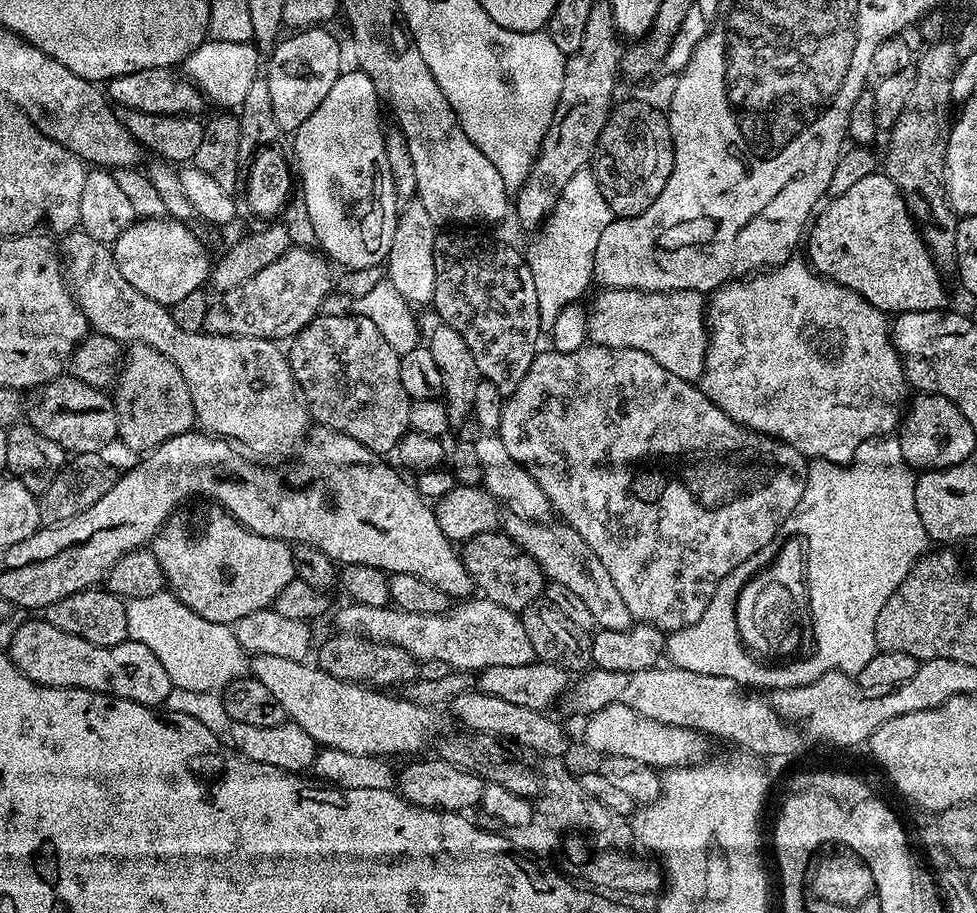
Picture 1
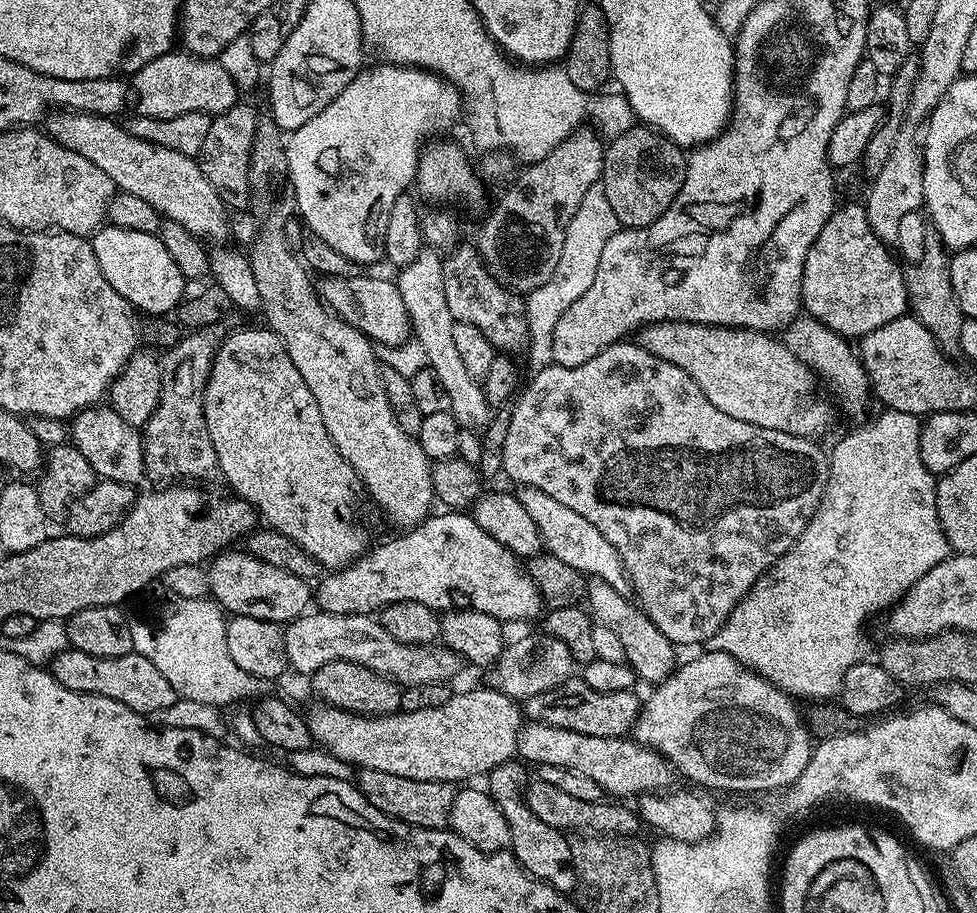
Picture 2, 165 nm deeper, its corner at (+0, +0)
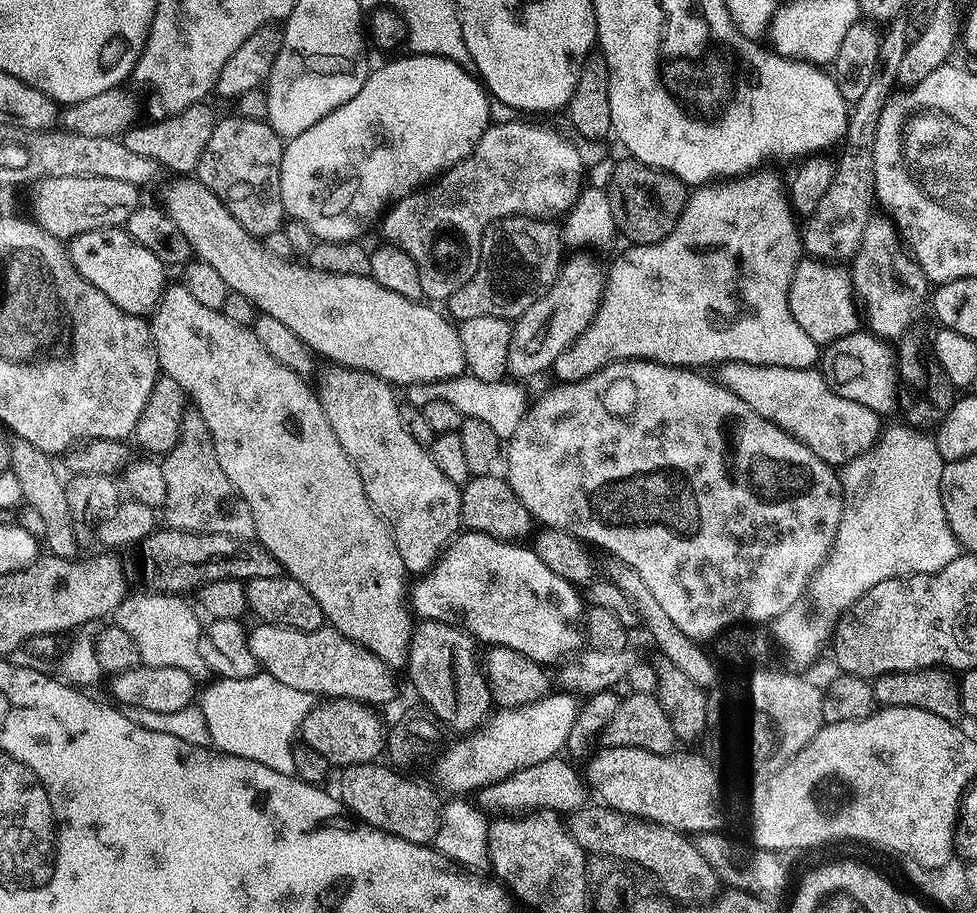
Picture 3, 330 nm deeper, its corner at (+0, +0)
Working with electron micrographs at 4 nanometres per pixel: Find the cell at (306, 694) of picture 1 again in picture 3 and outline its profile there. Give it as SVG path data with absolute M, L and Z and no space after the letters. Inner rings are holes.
M549 691L547 696L526 706L493 711L483 726L456 738L449 748L447 745L434 764L441 786L449 788L452 794L471 793L517 772L519 768L560 756L565 751L570 726L574 726L574 718L581 706L581 701L575 700L571 691L563 691Z

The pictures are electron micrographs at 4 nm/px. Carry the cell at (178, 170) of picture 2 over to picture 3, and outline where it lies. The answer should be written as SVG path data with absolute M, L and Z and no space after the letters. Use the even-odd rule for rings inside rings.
M195 178L177 180L180 181L173 186L168 196L166 211L168 216L178 222L182 234L186 234L191 241L193 253L214 266L216 273L225 280L229 292L243 294L250 298L259 313L278 318L278 322L290 326L290 330L294 330L294 334L302 338L304 345L311 348L317 357L325 356L332 360L328 362L341 368L369 372L393 386L434 384L439 380L465 375L466 365L457 325L441 309L441 313L436 309L439 307L402 298L402 294L394 294L394 290L378 286L371 275L324 273L310 268L307 263L295 264L295 259L279 257L267 249L263 239L251 236L205 184Z

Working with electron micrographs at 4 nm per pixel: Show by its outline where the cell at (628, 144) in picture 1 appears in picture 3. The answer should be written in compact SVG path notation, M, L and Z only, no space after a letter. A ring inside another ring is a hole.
M624 158L613 170L606 183L606 191L617 233L621 237L624 235L632 244L662 242L662 238L674 230L690 195L689 185L682 183L674 174L631 158Z

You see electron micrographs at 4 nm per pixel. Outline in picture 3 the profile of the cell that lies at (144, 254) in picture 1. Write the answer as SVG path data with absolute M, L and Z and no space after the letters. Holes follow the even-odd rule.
M123 227L99 228L73 236L70 255L78 274L102 290L110 302L135 316L147 317L155 312L166 287L166 266L153 252L146 250L146 246L134 242L132 235Z

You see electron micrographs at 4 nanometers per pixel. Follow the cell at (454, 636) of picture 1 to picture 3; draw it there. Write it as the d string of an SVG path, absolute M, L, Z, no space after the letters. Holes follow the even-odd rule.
M263 622L247 633L249 650L257 665L269 676L278 678L294 690L306 690L317 698L357 700L359 704L377 706L392 696L390 670L377 656L360 644L348 640L337 628L325 626L313 632L280 628Z

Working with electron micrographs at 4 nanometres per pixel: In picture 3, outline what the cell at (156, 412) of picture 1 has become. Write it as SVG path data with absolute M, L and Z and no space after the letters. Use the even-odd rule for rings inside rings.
M197 411L185 412L180 440L163 457L160 469L162 478L166 478L166 502L162 516L168 519L165 520L167 527L183 532L226 534L235 540L256 540L254 514L250 514L246 498L234 490L234 482L230 482L222 466L218 466L212 435Z

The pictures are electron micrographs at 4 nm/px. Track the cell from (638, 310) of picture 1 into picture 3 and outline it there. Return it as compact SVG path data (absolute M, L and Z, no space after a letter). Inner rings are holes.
M725 364L719 369L719 383L729 388L750 410L770 423L777 424L795 440L801 440L818 458L833 466L849 464L854 458L876 447L881 435L881 413L850 402L832 389L827 376L816 368L787 368L786 366L754 366Z

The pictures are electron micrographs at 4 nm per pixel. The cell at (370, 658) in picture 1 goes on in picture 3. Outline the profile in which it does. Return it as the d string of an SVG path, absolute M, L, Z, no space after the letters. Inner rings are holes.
M329 700L317 703L306 714L298 736L303 747L314 750L326 758L329 766L343 770L355 764L370 764L386 748L386 724L375 716L373 709L357 700Z

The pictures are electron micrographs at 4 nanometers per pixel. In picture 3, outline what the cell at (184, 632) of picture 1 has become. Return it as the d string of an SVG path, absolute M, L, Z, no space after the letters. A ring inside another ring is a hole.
M171 593L134 594L117 603L112 615L115 627L125 630L137 643L140 661L150 666L177 666L190 670L197 665L197 638L202 631L201 621L183 601ZM194 665L194 666L193 666Z

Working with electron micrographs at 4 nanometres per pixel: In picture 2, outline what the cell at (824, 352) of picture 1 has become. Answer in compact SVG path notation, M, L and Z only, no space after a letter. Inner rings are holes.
M800 314L797 315L796 319L793 320L787 328L783 329L782 343L785 347L789 348L805 366L812 369L823 383L824 380L828 383L829 390L840 399L841 406L844 407L850 415L860 416L867 410L868 399L871 401L874 396L872 385L868 383L868 375L864 369L864 364L860 360L857 349L853 347L853 345L851 348L851 346L848 345L851 343L849 343L845 337L840 336L834 330L830 330L825 324L814 319L813 316Z

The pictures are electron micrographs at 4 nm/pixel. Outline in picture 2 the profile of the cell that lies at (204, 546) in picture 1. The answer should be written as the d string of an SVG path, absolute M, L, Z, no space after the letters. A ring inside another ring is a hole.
M225 550L213 556L206 568L211 599L215 600L225 613L232 616L249 616L284 626L300 619L309 611L310 601L314 596L309 581L294 578L294 574L278 570L278 566L270 566L270 562L262 562L246 550L232 551L236 550Z

